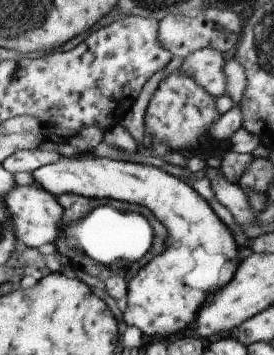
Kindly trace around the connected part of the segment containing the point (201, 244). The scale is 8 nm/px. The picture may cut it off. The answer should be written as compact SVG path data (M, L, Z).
M88 156L78 158L78 160L71 157L60 157L54 164L45 164L38 170L34 170L31 175L34 179L33 184L44 188L46 192L50 192L55 197L64 193L72 193L95 200L108 198L108 200L146 206L152 212L152 216L166 228L164 250L158 256L150 258L127 282L123 320L126 325L136 326L145 339L150 336L168 337L173 334L187 333L194 322L198 308L204 304L206 296L224 288L240 264L239 246L236 244L232 232L216 217L208 203L181 179L166 174L157 167L111 160L108 157Z

